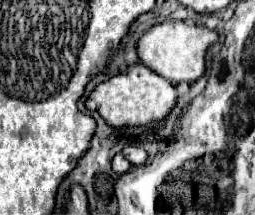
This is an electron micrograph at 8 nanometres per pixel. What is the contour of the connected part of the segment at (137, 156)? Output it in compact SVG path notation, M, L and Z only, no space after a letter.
M129 144L123 148L123 156L133 164L133 166L139 166L139 164L145 164L147 160L147 152L135 144Z

